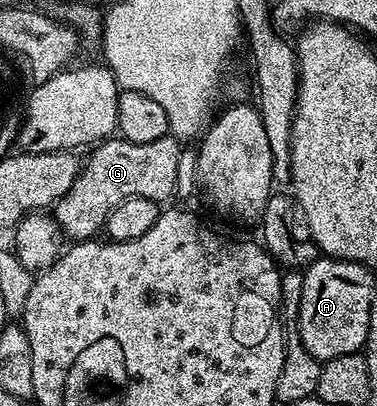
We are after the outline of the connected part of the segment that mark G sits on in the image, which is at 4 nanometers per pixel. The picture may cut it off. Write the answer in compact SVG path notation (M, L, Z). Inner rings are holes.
M169 134L158 142L130 142L123 138L101 140L91 149L92 157L83 161L74 186L54 205L54 219L61 233L69 241L83 242L93 239L96 231L103 229L113 208L135 196L157 202L173 199L178 175L178 160L182 151L181 141Z

